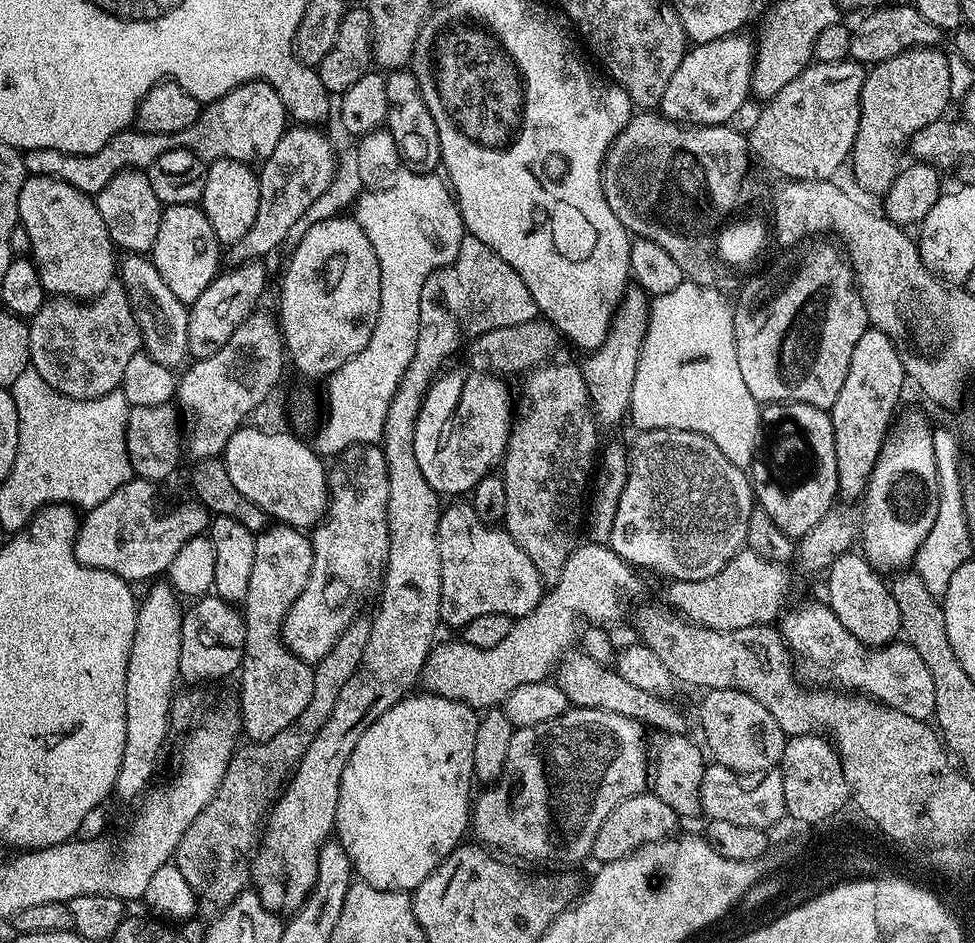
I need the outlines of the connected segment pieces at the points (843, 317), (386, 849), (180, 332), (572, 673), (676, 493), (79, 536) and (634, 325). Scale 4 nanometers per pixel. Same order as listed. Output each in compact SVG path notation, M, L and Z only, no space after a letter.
M808 238L795 245L789 256L784 256L775 261L763 274L757 274L739 289L737 300L734 300L733 330L736 339L739 369L742 370L743 381L761 405L783 404L809 404L815 408L830 410L838 398L838 390L842 390L842 382L846 382L846 370L850 370L850 354L854 354L854 346L858 346L858 338L868 331L868 315L866 306L860 297L860 289L856 286L856 273L848 263L845 253L835 243L827 244L824 238Z
M431 694L416 695L405 695L403 700L399 700L393 708L386 710L386 714L376 719L366 730L366 734L362 734L362 738L358 738L358 746L354 746L354 754L350 754L350 762L346 762L346 770L342 770L338 790L335 839L346 850L355 875L363 883L391 892L411 893L453 850L460 847L470 828L470 809L474 803L472 784L474 785L474 734L478 734L477 709L450 698Z
M125 255L118 264L118 280L123 291L127 292L132 310L136 313L143 351L147 352L150 358L154 358L154 362L162 362L162 366L171 370L179 369L190 356L188 350L189 305L174 298L170 286L162 282L162 274L158 274L158 270L147 255Z
M572 650L565 655L554 673L554 682L560 687L562 694L566 694L569 705L622 714L650 728L661 728L662 731L669 732L669 737L672 738L685 731L683 714L669 703L669 699L655 696L646 690L638 690L638 686L630 686L630 682L619 676L613 667L600 665L581 650Z
M654 429L652 431L641 431L630 444L630 455L628 456L628 477L626 478L625 489L618 501L618 510L614 517L613 533L610 534L608 544L617 552L627 564L635 566L637 569L645 568L648 572L653 572L656 576L665 576L669 582L677 580L701 580L710 578L730 562L747 545L746 530L750 522L750 514L754 511L754 493L749 473L743 467L735 465L722 454L708 437L700 433L692 433L690 430L680 429Z
M133 478L127 480L106 502L98 502L98 506L87 509L86 515L80 520L80 528L76 532L76 557L80 564L85 564L98 570L106 570L110 574L118 574L118 578L129 582L136 580L155 581L167 573L168 567L174 561L178 550L195 536L205 535L210 528L210 513L203 504L180 504L169 510L165 516L152 516L153 481Z
M625 288L620 305L612 315L612 327L608 330L608 336L602 346L585 355L588 357L580 364L580 373L584 376L588 391L588 403L597 425L616 424L629 415L636 364L639 362L640 349L647 333L649 303L650 297L643 288Z

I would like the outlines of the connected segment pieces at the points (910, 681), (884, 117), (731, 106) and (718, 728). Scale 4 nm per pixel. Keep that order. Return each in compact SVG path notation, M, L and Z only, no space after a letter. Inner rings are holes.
M807 603L797 608L789 607L778 624L778 631L784 637L784 643L788 645L799 671L801 668L810 679L817 680L820 683L817 685L841 684L844 687L841 689L863 694L877 704L919 720L928 720L935 713L934 677L926 667L926 662L922 662L918 650L903 642L870 648L858 642L858 638L854 638L854 634L850 634L850 630L838 622L827 604Z
M939 47L912 48L881 64L867 69L864 85L860 91L860 121L854 138L850 168L860 188L883 194L894 182L902 167L900 151L922 126L941 119L948 108L948 99L954 96L950 74L949 57L940 53Z
M744 35L723 36L714 42L689 47L685 51L682 62L678 62L678 70L674 70L674 75L671 76L670 83L667 84L666 90L662 94L662 102L658 109L660 115L681 126L704 125L714 127L727 125L734 121L732 119L739 114L740 107L747 100L750 100L752 67L756 61L756 40Z
M708 690L703 696L700 728L704 731L703 743L706 748L708 743L707 751L710 756L712 751L711 759L715 763L734 770L744 778L773 771L779 765L786 737L778 722L774 722L774 714L770 714L762 702L750 698L750 694L742 694L742 690Z

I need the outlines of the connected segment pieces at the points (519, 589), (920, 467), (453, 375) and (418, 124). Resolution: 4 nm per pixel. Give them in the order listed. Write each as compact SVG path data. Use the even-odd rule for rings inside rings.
M471 503L449 504L452 505L441 511L438 522L441 621L445 625L453 624L460 630L472 619L491 612L531 612L546 591L534 562L530 562L530 558L524 555L503 527L482 522Z
M920 412L902 416L895 421L894 427L889 431L888 438L882 446L880 457L872 471L872 478L868 481L868 489L862 495L864 517L860 516L858 520L858 540L860 544L864 543L862 554L868 559L868 565L881 574L895 574L907 569L915 561L918 546L922 546L922 542L926 542L926 534L930 534L930 526L934 526L936 517L933 425L928 425Z
M456 368L453 372L445 371L443 375L432 381L428 392L424 395L422 410L416 419L414 430L414 458L418 458L418 466L422 475L435 492L448 498L460 498L471 493L472 487L493 471L492 468L504 459L504 451L508 445L508 435L512 433L514 423L514 396L508 393L499 375L488 370Z
M392 70L386 76L386 102L388 118L386 127L398 146L403 167L410 172L435 173L441 167L438 126L434 126L434 117L430 115L430 106L418 90L418 82L408 70Z

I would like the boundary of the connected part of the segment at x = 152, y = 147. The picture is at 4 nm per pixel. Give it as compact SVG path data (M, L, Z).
M252 80L249 84L230 90L222 98L205 103L194 126L181 132L150 134L125 130L110 138L102 150L85 156L66 154L62 150L30 150L23 153L24 171L28 176L53 176L62 182L70 182L74 190L95 194L119 172L125 172L127 168L146 170L160 160L162 154L177 150L194 152L204 162L237 160L252 166L268 160L270 154L274 154L274 146L278 146L289 120L278 90L264 80Z

